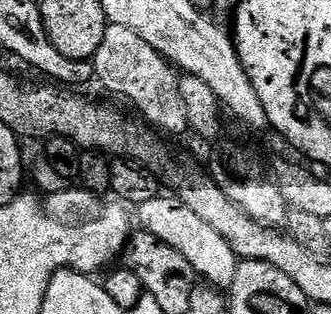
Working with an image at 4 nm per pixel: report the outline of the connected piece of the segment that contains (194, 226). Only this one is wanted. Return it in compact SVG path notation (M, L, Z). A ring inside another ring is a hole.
M156 195L152 199L148 199L148 203L140 203L136 206L136 221L137 224L139 221L142 224L139 226L156 240L162 241L168 247L178 251L193 267L199 278L205 279L215 287L229 286L239 258L234 256L232 247L228 247L224 243L224 239L220 239L220 235L216 235L202 219L196 219L196 215L192 215L192 211L188 211L185 205L177 200L169 201L162 195Z

